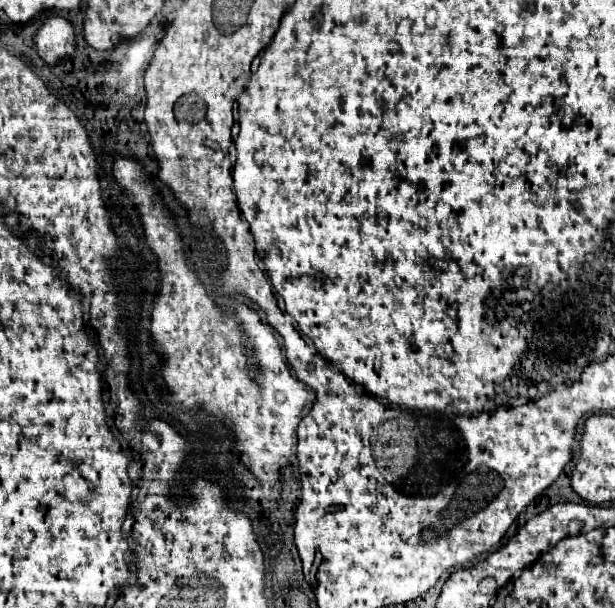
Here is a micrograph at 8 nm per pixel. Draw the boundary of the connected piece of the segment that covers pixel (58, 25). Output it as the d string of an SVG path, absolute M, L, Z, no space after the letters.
M48 17L34 35L34 43L40 59L48 65L56 65L76 51L74 27L62 17Z

